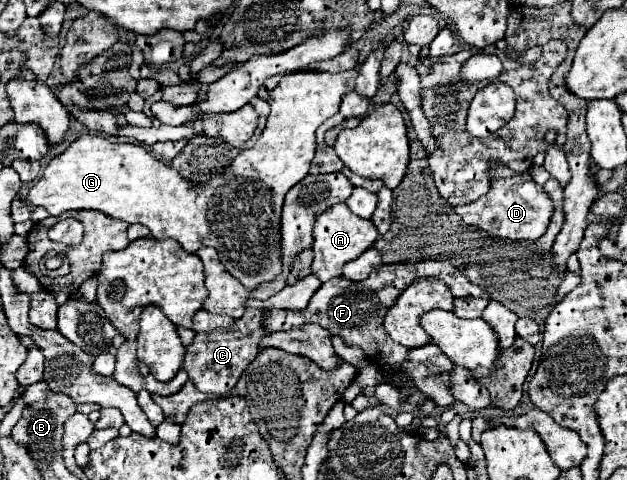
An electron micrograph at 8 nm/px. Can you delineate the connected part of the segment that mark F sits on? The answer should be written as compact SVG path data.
M423 260L423 262L415 262L415 264L383 264L375 272L371 272L371 276L365 282L345 282L345 278L341 278L341 276L331 278L313 294L313 298L305 310L265 310L263 328L267 332L279 332L279 330L291 330L291 328L303 326L303 324L319 324L325 330L329 330L331 334L341 336L345 340L345 344L361 348L367 354L367 358L371 360L371 364L377 366L379 370L393 372L393 374L405 378L407 386L401 388L401 396L403 396L403 400L407 400L407 396L411 394L411 388L415 386L413 380L405 372L401 372L401 366L407 364L409 350L405 346L395 344L389 338L389 334L383 328L383 316L389 310L389 306L393 306L395 300L401 296L401 292L413 280L423 278L423 276L433 276L433 278L443 280L455 298L487 296L487 300L489 300L489 294L485 290L471 284L461 274L461 270L453 268L447 260Z

